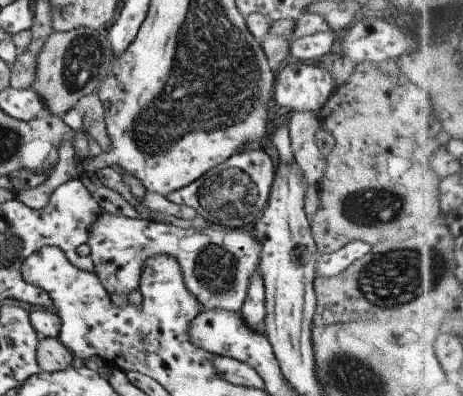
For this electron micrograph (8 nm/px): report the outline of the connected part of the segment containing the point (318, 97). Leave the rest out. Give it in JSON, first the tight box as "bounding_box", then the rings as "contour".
{"bounding_box":[273,61,338,111],"contour":[[[287,61],[275,74],[273,100],[291,111],[319,111],[338,88],[331,71],[319,64]]]}

